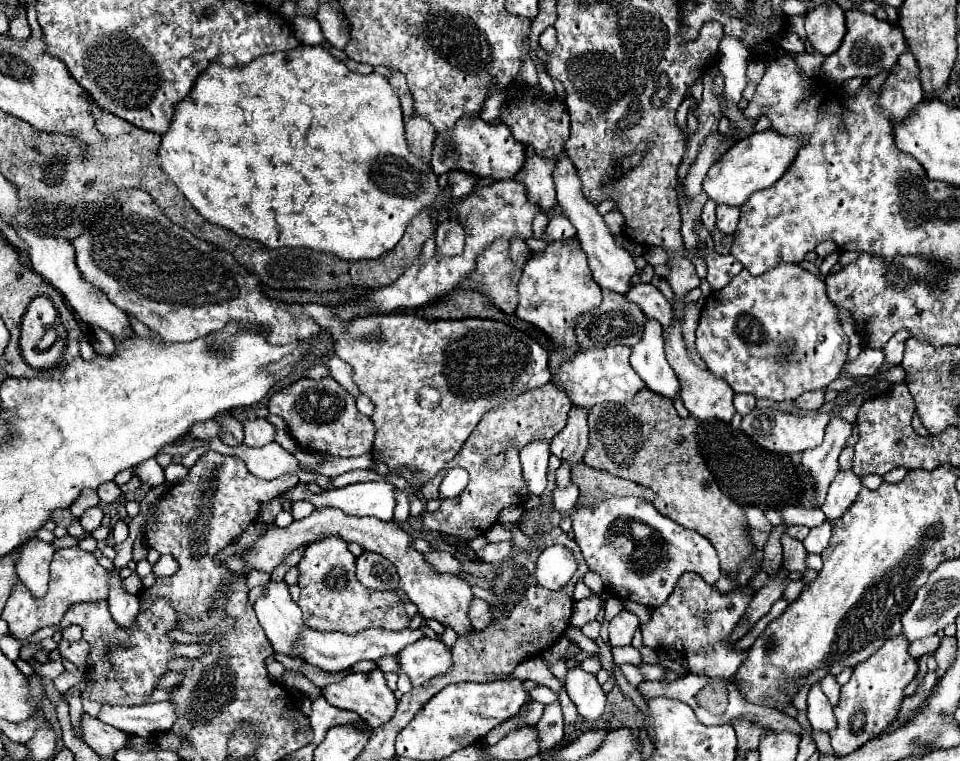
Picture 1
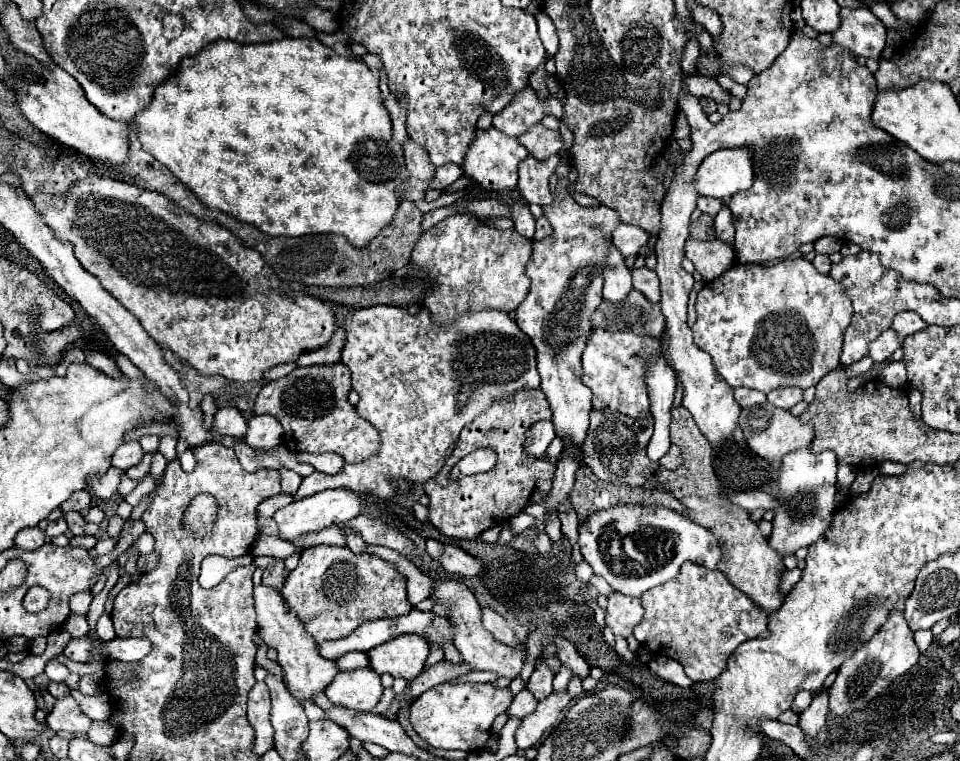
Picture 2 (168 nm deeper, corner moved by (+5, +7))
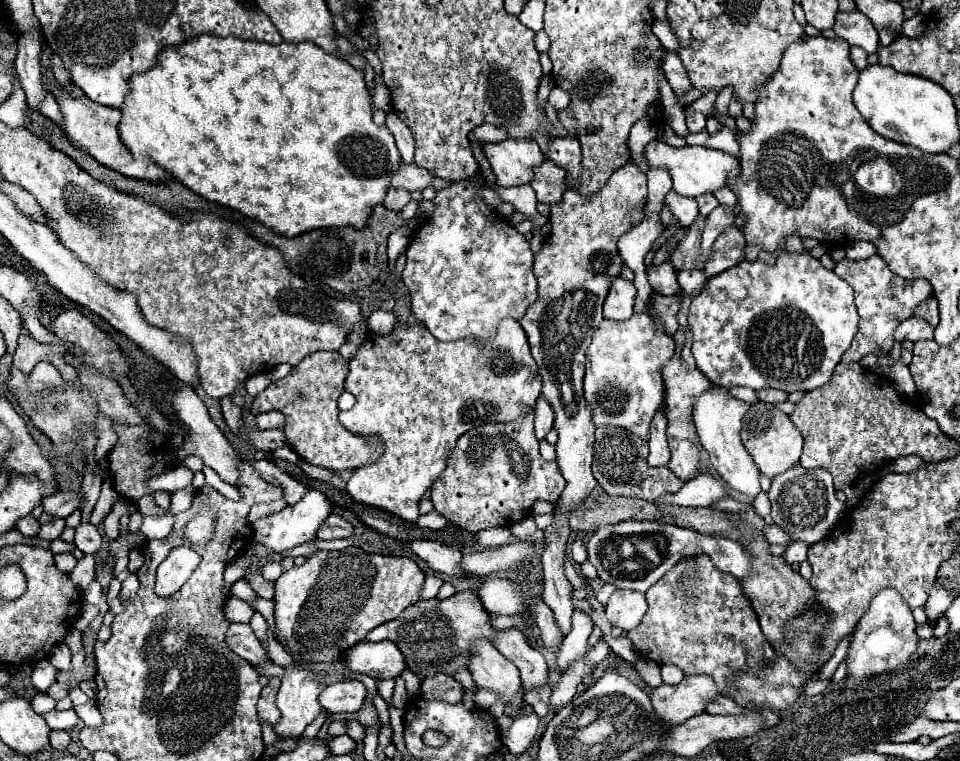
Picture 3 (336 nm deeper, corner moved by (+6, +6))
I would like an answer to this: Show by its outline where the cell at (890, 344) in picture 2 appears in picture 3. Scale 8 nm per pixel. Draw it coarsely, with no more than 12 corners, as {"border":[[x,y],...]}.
{"border":[[913,318],[899,324],[895,340],[933,340],[935,328],[927,320]]}

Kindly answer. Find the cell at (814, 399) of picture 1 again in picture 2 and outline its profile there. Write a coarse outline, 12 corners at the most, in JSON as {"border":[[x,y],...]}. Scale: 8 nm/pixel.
{"border":[[800,387],[774,389],[768,401],[792,409],[802,401]]}

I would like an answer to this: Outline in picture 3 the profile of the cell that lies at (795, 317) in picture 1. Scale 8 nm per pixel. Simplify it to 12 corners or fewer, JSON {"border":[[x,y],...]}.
{"border":[[807,252],[709,278],[689,308],[721,388],[815,390],[857,334]]}

